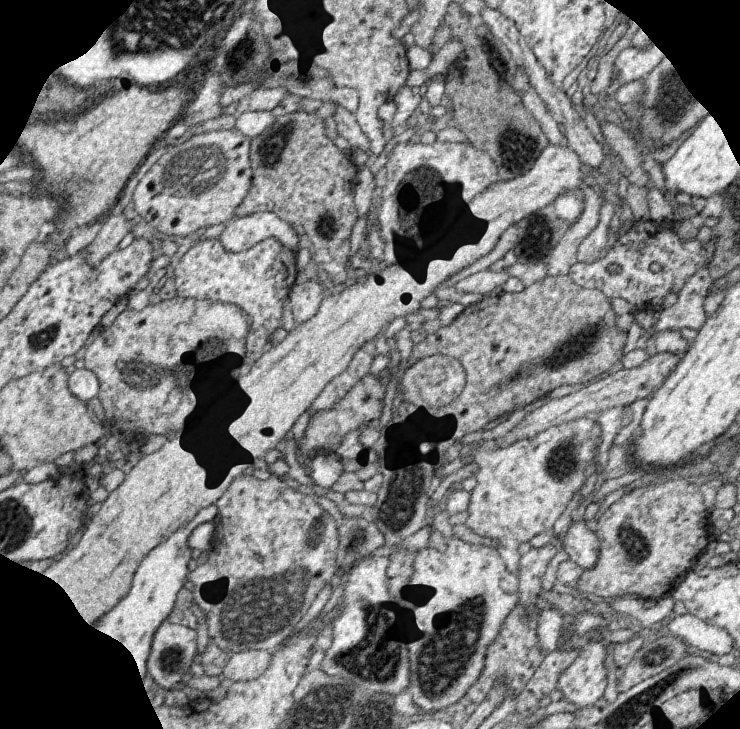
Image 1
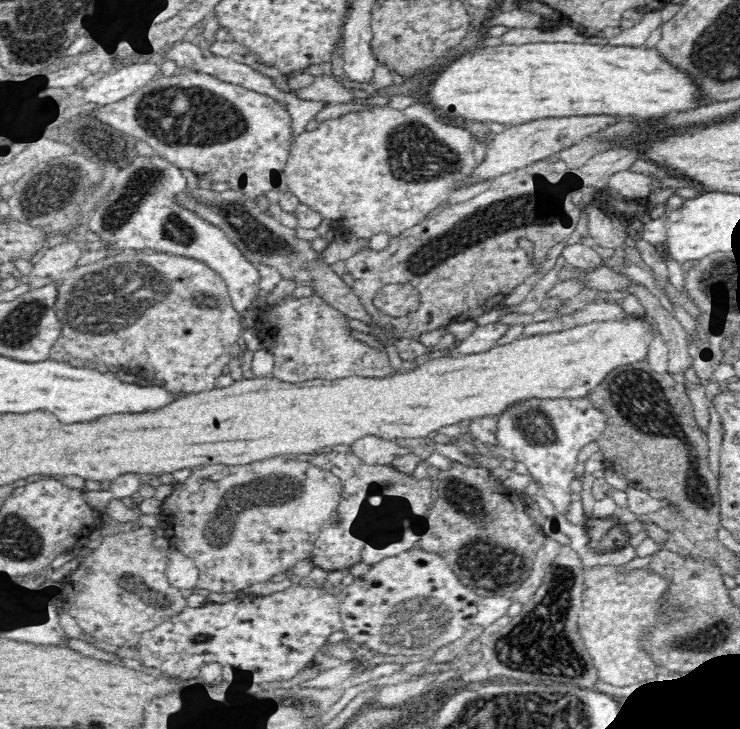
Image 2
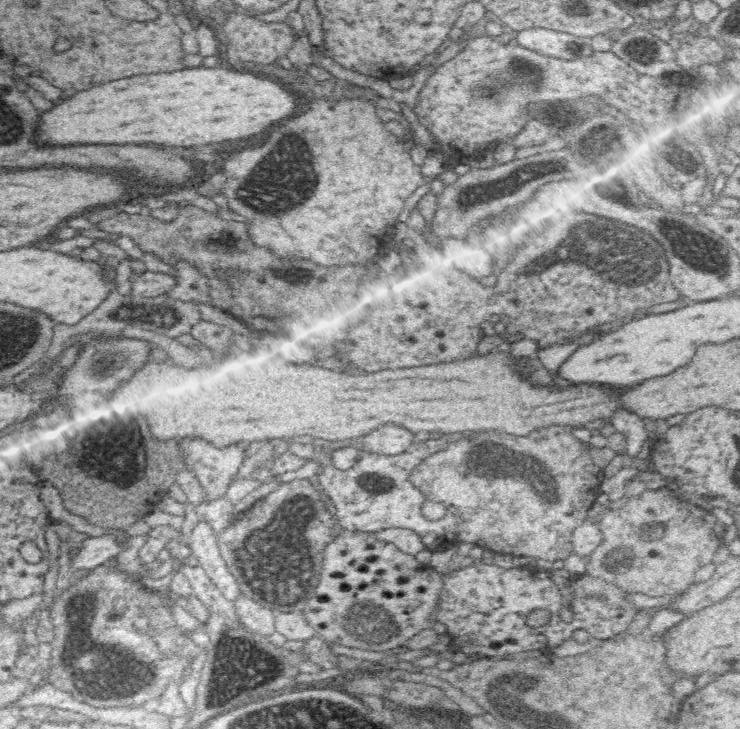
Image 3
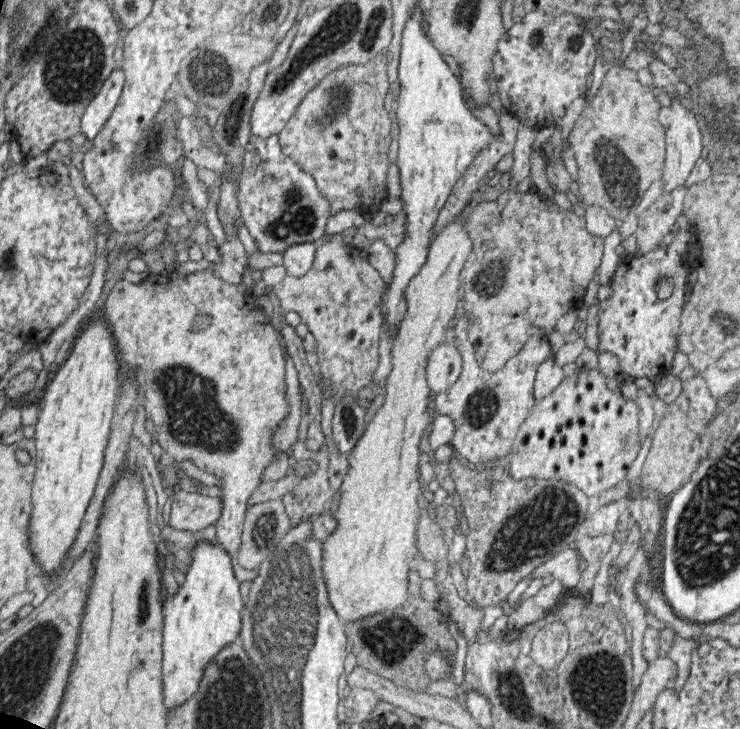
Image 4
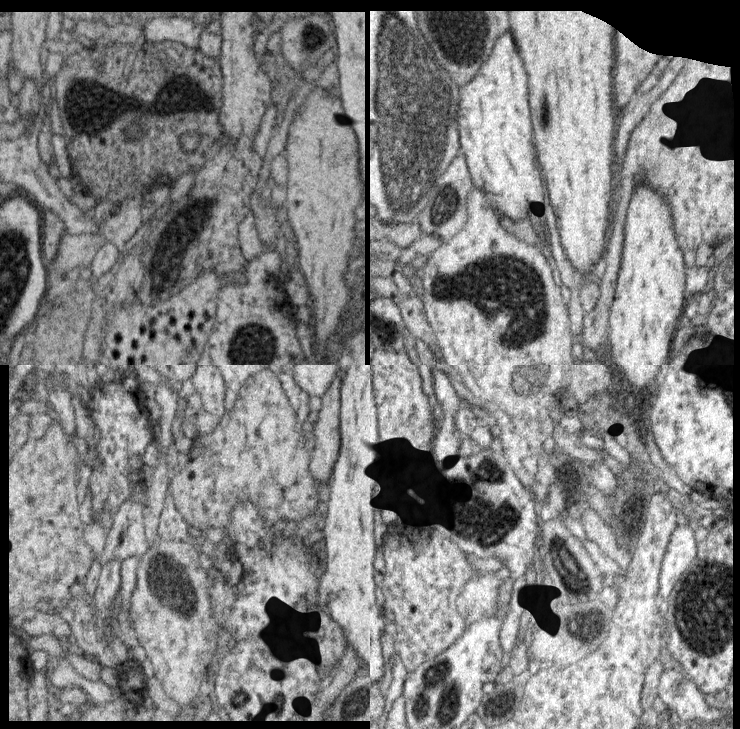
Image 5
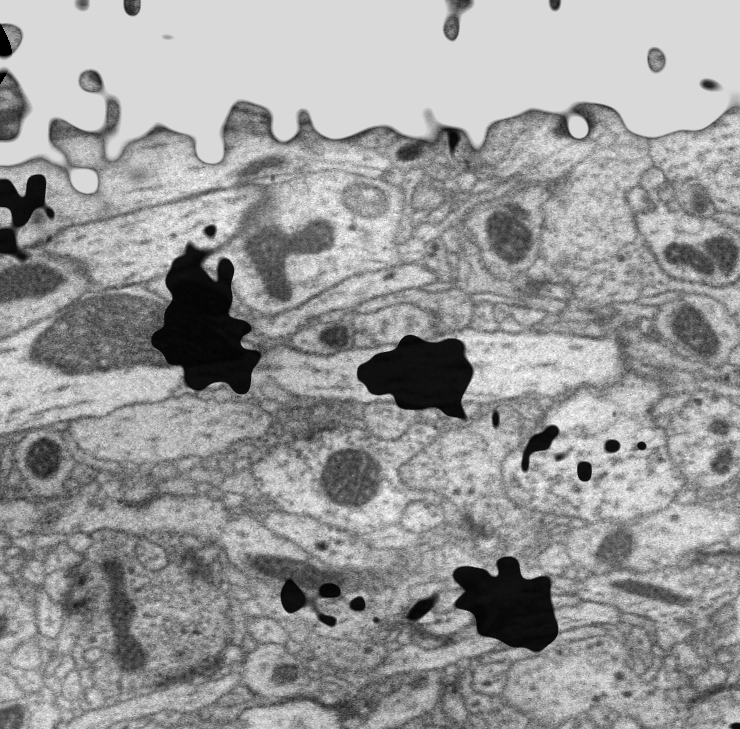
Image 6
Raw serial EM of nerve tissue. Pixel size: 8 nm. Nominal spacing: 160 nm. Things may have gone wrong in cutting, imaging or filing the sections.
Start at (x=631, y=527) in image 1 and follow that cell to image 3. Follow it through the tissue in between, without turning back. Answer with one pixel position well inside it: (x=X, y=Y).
(x=250, y=40)

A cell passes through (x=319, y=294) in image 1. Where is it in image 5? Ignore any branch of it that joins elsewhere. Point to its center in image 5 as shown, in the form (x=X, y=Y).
(x=315, y=369)

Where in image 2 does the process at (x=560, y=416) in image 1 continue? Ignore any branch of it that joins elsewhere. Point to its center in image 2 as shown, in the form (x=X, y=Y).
(x=526, y=143)

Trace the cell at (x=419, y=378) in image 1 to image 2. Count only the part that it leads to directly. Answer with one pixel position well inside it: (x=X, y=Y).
(x=399, y=300)

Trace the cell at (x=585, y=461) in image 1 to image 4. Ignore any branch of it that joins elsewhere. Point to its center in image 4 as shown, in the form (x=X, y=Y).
(x=217, y=395)

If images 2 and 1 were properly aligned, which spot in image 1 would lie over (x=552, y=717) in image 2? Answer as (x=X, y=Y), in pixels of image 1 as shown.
(x=209, y=1)

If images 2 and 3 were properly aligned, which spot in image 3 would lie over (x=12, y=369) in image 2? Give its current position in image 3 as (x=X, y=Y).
(x=729, y=308)

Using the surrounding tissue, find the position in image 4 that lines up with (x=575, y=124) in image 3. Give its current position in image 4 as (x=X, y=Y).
(x=191, y=96)

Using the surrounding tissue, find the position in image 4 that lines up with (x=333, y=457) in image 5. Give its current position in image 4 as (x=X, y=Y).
(x=432, y=273)

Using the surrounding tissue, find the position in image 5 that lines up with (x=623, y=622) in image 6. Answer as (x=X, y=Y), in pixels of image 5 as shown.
(x=98, y=583)

